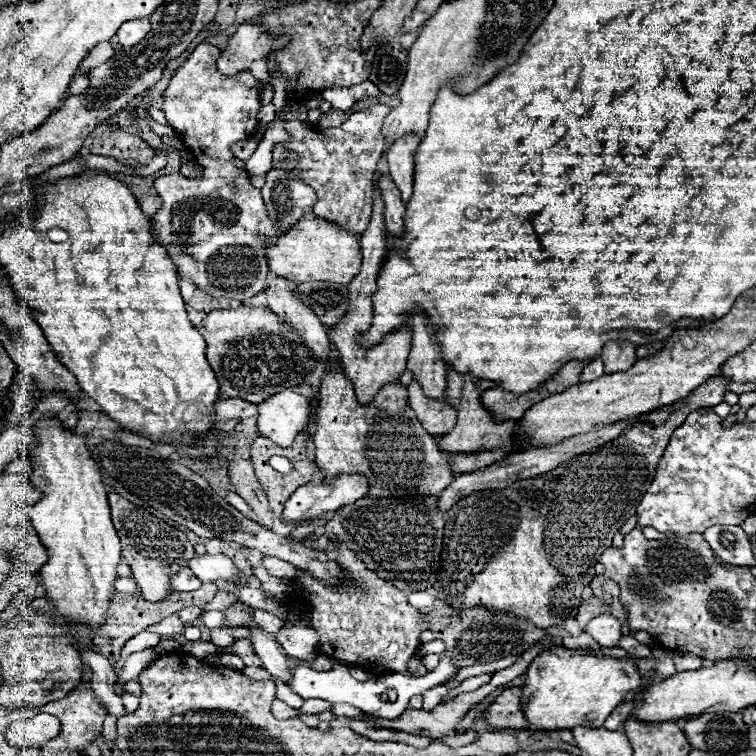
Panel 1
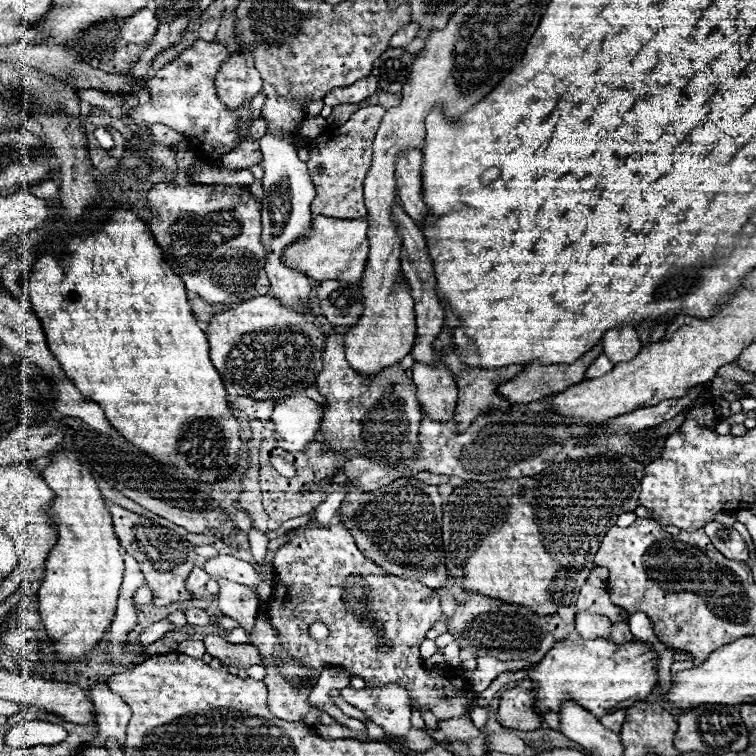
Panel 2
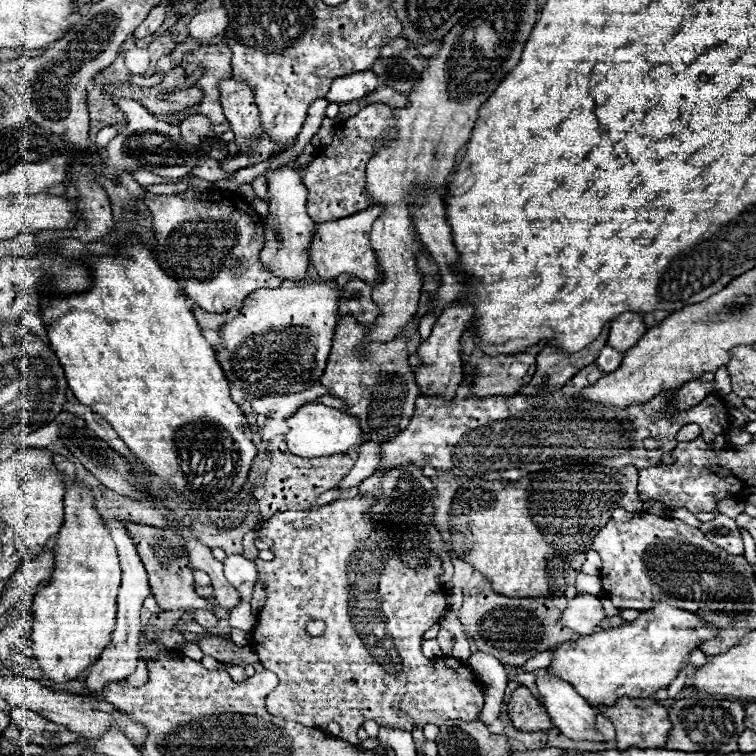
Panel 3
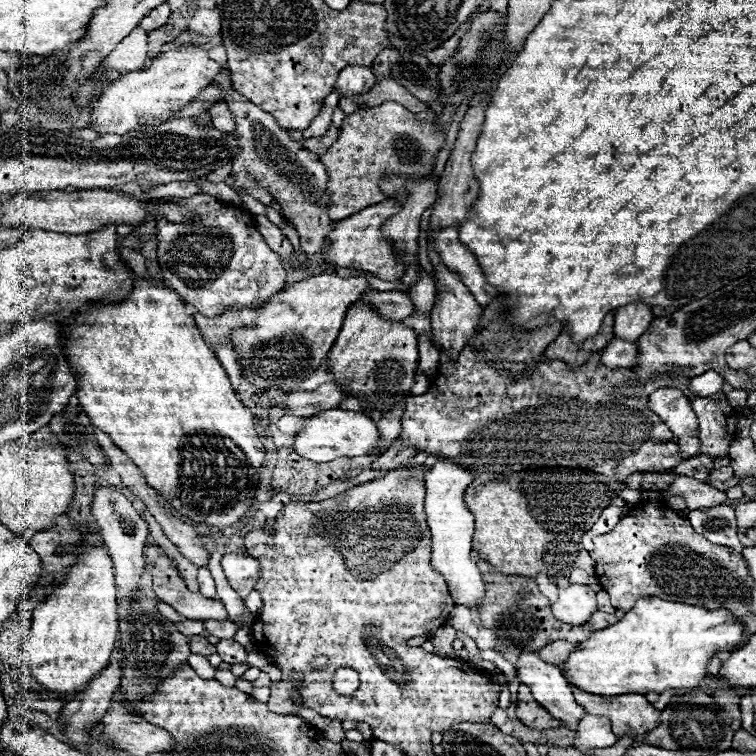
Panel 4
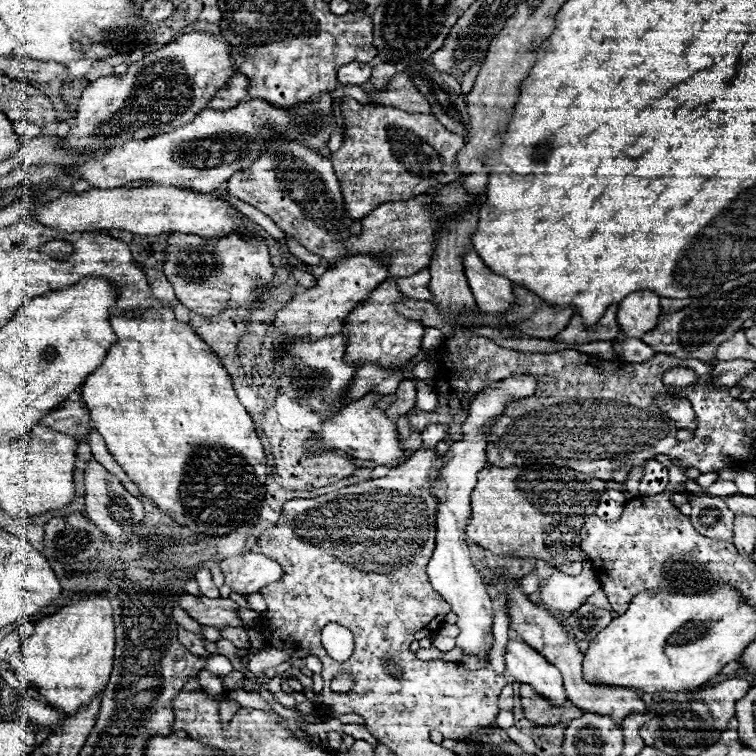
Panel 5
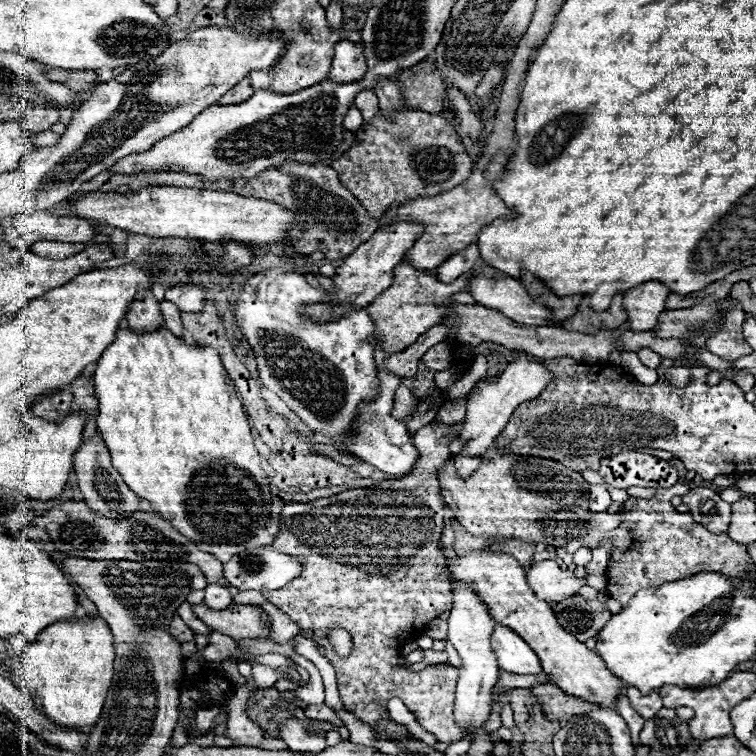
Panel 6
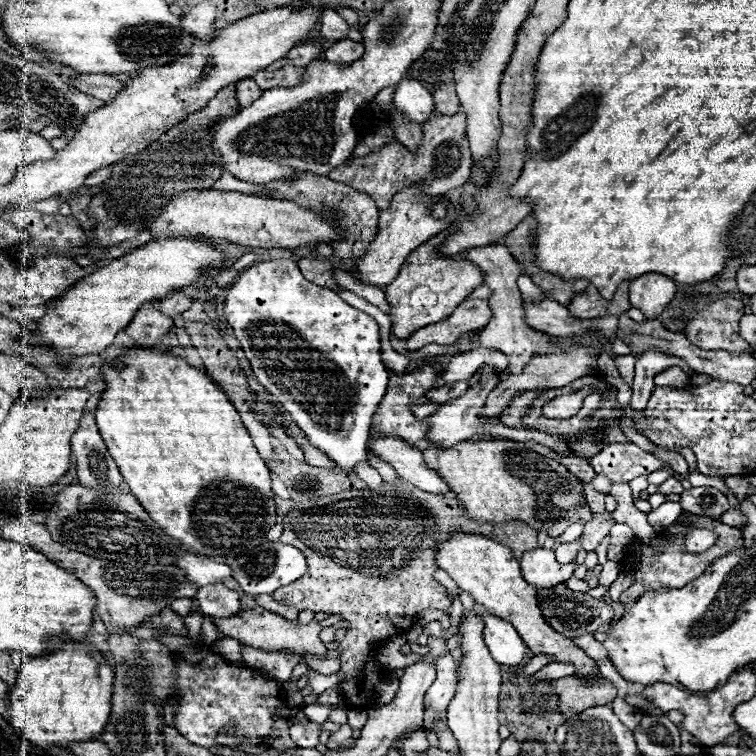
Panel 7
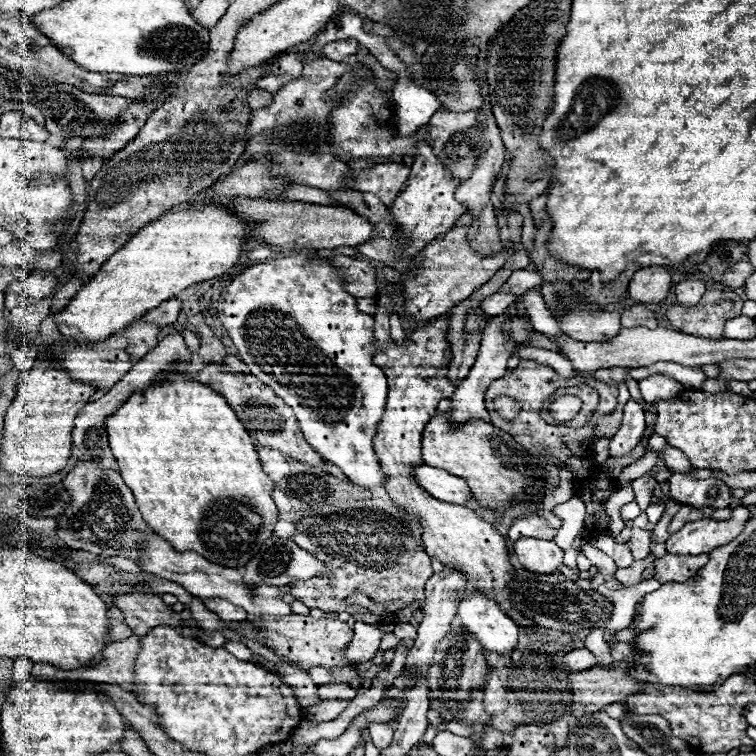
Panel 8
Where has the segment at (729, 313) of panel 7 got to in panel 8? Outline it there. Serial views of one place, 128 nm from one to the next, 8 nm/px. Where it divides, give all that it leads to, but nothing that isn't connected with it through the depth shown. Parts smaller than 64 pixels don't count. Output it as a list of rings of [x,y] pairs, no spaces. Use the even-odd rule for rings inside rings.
[[[708,290],[696,306],[670,306],[666,318],[684,334],[720,340],[724,336],[724,322],[740,316],[742,304],[744,302],[734,292]]]

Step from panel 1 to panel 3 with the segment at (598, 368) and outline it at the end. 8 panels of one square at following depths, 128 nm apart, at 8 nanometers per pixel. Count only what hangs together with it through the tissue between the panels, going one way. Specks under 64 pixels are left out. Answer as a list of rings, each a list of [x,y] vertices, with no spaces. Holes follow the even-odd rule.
[[[604,346],[604,348],[602,348],[602,352],[600,352],[600,356],[596,358],[596,364],[600,366],[600,370],[602,370],[604,374],[608,374],[608,372],[614,372],[614,370],[620,366],[622,356],[624,356],[624,354],[616,352],[614,348]]]

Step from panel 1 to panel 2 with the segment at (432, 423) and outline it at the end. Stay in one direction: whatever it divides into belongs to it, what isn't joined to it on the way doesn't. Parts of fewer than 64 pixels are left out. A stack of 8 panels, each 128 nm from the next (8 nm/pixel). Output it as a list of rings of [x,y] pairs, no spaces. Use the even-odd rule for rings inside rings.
[[[416,362],[412,368],[420,408],[436,422],[448,422],[456,410],[456,384],[440,362],[436,368]]]

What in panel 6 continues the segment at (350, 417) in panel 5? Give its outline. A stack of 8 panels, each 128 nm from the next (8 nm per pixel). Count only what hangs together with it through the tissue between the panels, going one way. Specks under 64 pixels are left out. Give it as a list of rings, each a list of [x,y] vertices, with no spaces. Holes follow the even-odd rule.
[[[380,370],[378,378],[380,378],[380,398],[374,398],[372,402],[368,402],[368,406],[360,406],[360,414],[356,414],[356,426],[352,426],[350,430],[352,440],[346,440],[344,446],[350,454],[376,466],[378,470],[392,476],[400,476],[412,470],[412,466],[418,460],[418,452],[410,440],[406,426],[400,420],[394,420],[390,416],[394,388],[400,384],[400,378],[394,374],[388,374],[386,370]]]

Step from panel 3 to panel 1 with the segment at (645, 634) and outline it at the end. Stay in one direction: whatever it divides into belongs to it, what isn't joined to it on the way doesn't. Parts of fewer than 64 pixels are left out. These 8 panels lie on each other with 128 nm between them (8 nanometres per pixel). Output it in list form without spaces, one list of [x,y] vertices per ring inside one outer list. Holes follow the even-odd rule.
[[[550,648],[532,660],[522,686],[522,710],[530,730],[572,730],[576,726],[600,728],[626,694],[642,686],[634,660],[602,656],[594,650]],[[588,722],[588,724],[586,724]]]

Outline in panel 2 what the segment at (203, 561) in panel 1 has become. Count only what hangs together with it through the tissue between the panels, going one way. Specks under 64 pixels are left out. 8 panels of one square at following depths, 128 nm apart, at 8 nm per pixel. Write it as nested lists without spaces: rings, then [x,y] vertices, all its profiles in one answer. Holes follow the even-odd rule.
[[[220,554],[216,558],[206,560],[202,564],[202,568],[210,574],[210,578],[228,578],[228,580],[232,580],[236,584],[244,584],[248,588],[258,590],[258,593],[267,593],[267,601],[272,598],[272,586],[262,586],[254,566],[244,562],[244,560]]]

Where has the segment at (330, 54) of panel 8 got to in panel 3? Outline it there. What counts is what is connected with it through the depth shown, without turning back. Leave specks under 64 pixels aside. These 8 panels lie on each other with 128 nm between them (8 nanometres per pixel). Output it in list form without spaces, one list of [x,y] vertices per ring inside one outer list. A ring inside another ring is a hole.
[[[370,70],[354,72],[350,76],[334,80],[330,86],[330,92],[326,94],[326,100],[334,102],[334,104],[354,102],[354,100],[368,96],[376,88],[378,88],[378,78],[374,72],[370,72]]]

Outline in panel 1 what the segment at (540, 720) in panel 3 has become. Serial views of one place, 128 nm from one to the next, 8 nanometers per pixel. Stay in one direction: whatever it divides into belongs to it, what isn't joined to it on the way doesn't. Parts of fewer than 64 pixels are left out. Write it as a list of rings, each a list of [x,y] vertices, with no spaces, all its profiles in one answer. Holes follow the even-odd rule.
[[[506,688],[488,706],[484,718],[492,728],[526,728],[528,720],[520,708],[520,688]]]

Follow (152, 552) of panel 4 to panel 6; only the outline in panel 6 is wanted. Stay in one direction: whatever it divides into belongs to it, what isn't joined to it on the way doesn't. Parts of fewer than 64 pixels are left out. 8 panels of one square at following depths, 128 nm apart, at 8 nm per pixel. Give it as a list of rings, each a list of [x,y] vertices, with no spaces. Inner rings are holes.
[[[194,604],[194,614],[212,630],[218,630],[222,634],[232,636],[234,640],[268,640],[270,628],[262,624],[262,608],[248,606],[248,604],[234,604],[228,606],[228,610],[208,610],[208,606]]]

